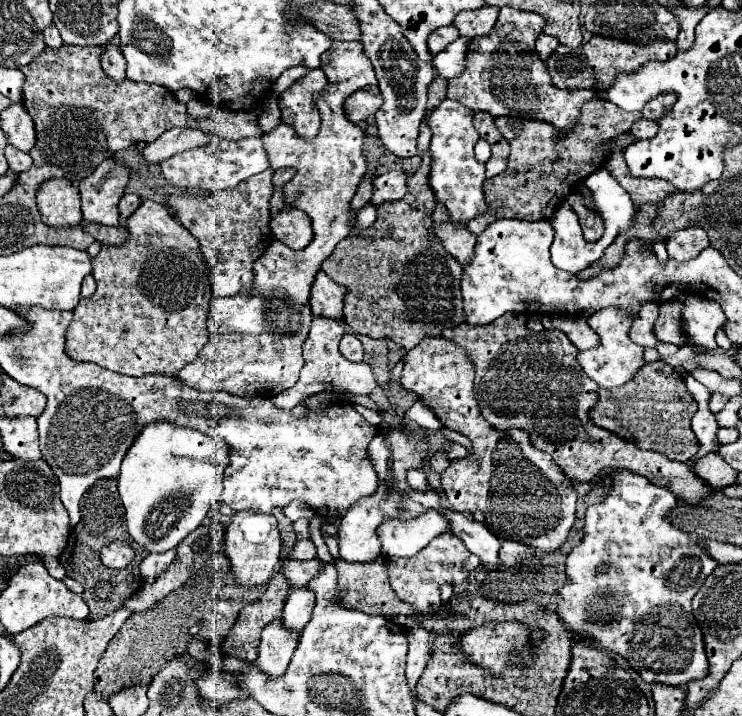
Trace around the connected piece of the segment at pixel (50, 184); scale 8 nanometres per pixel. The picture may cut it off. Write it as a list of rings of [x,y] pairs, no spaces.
[[[70,179],[44,181],[36,195],[42,221],[50,227],[76,227],[82,221],[80,195]]]

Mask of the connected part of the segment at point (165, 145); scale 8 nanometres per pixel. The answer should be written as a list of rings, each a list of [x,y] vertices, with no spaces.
[[[170,129],[168,133],[162,133],[160,139],[148,143],[144,147],[144,159],[150,163],[160,163],[180,151],[196,149],[202,145],[208,145],[214,139],[212,133],[204,133],[200,129]]]

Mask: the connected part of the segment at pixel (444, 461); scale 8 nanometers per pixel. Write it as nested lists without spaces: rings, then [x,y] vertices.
[[[438,449],[438,451],[434,451],[434,453],[432,453],[432,457],[430,457],[428,465],[432,467],[432,471],[442,473],[442,471],[450,465],[450,459],[446,457],[446,451],[444,451],[444,449]]]

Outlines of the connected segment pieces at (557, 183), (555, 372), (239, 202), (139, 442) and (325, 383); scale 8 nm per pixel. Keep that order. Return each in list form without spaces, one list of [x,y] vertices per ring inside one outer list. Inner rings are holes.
[[[590,99],[582,105],[580,117],[568,133],[558,133],[546,121],[522,119],[522,117],[498,117],[496,125],[512,145],[508,167],[504,173],[484,181],[484,199],[488,211],[468,221],[468,229],[480,235],[486,225],[498,219],[522,219],[522,221],[542,221],[550,219],[560,203],[572,195],[580,181],[598,171],[610,157],[602,151],[606,141],[612,141],[620,133],[628,131],[641,112],[628,112],[604,99]]]
[[[508,313],[486,327],[462,323],[454,329],[444,329],[442,335],[464,345],[468,357],[474,361],[474,389],[482,417],[496,429],[526,429],[532,443],[536,443],[540,451],[550,453],[570,481],[590,483],[600,471],[612,467],[628,469],[646,477],[654,485],[668,487],[678,499],[684,497],[684,501],[698,501],[712,493],[712,489],[700,483],[686,463],[670,461],[658,451],[636,449],[630,441],[620,441],[606,429],[592,427],[588,421],[588,409],[596,405],[598,385],[580,369],[576,347],[560,345],[558,341],[552,345],[552,337],[546,341],[544,335],[530,331],[524,321],[520,325],[520,315],[516,313]]]
[[[272,169],[248,177],[234,189],[224,189],[214,195],[166,195],[176,219],[198,239],[200,249],[210,263],[210,284],[214,295],[230,297],[250,291],[252,265],[272,243],[270,237],[270,195],[272,195]]]
[[[170,421],[148,423],[128,449],[118,475],[118,493],[126,509],[126,527],[130,537],[152,553],[174,549],[202,523],[210,505],[214,503],[214,497],[222,495],[222,479],[228,465],[228,455],[228,443],[220,437],[210,437],[202,431],[180,427]]]
[[[316,317],[312,321],[310,335],[304,341],[304,361],[306,361],[306,365],[302,367],[298,383],[292,389],[288,389],[284,393],[278,393],[274,397],[276,407],[280,407],[280,409],[292,409],[292,407],[296,407],[300,403],[302,397],[314,395],[314,393],[320,393],[320,391],[330,391],[330,393],[352,391],[352,393],[368,395],[376,387],[374,373],[372,373],[372,369],[368,365],[352,363],[352,361],[344,359],[344,355],[340,353],[338,343],[340,343],[342,335],[344,335],[342,319],[332,321],[332,319],[326,319],[326,317]]]

